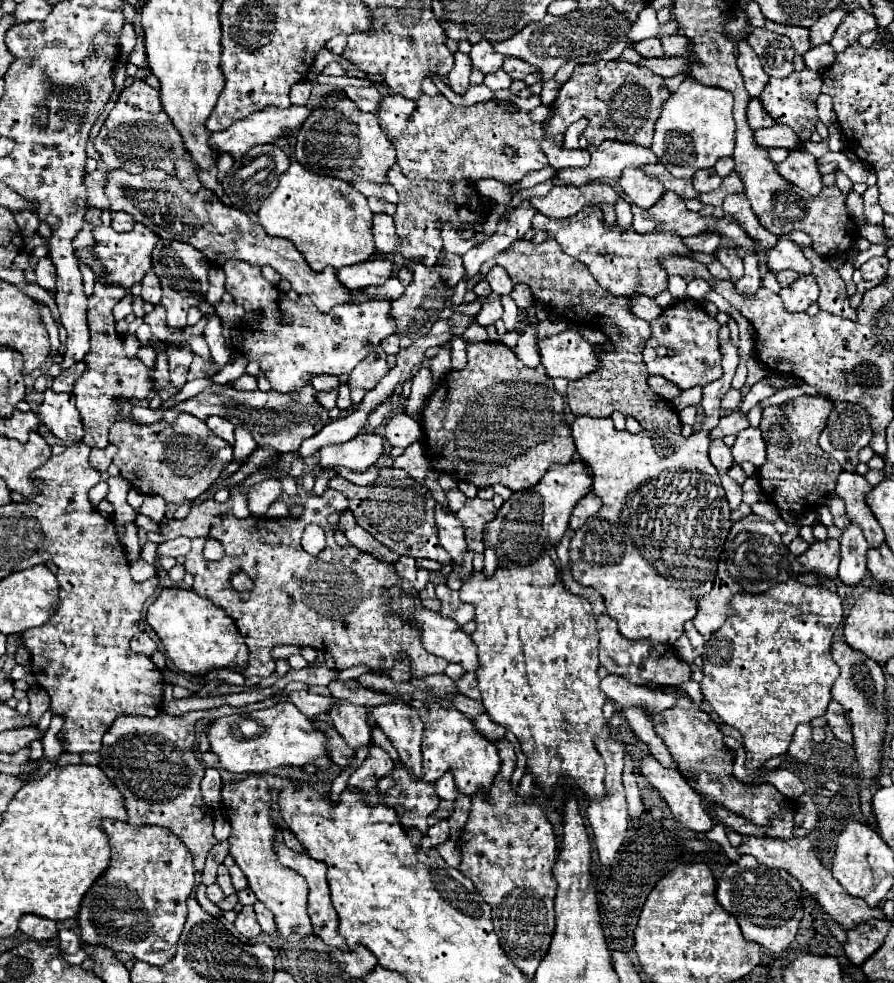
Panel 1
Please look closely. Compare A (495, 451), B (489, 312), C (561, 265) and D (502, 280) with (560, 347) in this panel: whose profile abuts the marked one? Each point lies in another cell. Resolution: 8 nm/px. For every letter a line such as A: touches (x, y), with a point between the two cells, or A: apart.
A: touches (545, 371)
B: apart
C: touches (590, 371)
D: apart

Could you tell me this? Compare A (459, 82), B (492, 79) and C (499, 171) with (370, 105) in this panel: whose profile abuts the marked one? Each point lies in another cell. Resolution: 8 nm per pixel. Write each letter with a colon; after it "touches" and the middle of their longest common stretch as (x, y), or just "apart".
A: apart
B: apart
C: touches (379, 104)

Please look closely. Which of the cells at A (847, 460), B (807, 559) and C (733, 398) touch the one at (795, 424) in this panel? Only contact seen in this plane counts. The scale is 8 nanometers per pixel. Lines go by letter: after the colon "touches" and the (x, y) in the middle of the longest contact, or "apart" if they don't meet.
A: touches (821, 447)
B: apart
C: apart

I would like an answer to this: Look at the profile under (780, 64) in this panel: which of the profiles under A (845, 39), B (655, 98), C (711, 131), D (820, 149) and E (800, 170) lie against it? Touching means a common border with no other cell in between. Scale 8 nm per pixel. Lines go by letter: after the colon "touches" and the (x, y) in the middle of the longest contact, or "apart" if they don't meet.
A: apart
B: apart
C: apart
D: apart
E: apart

